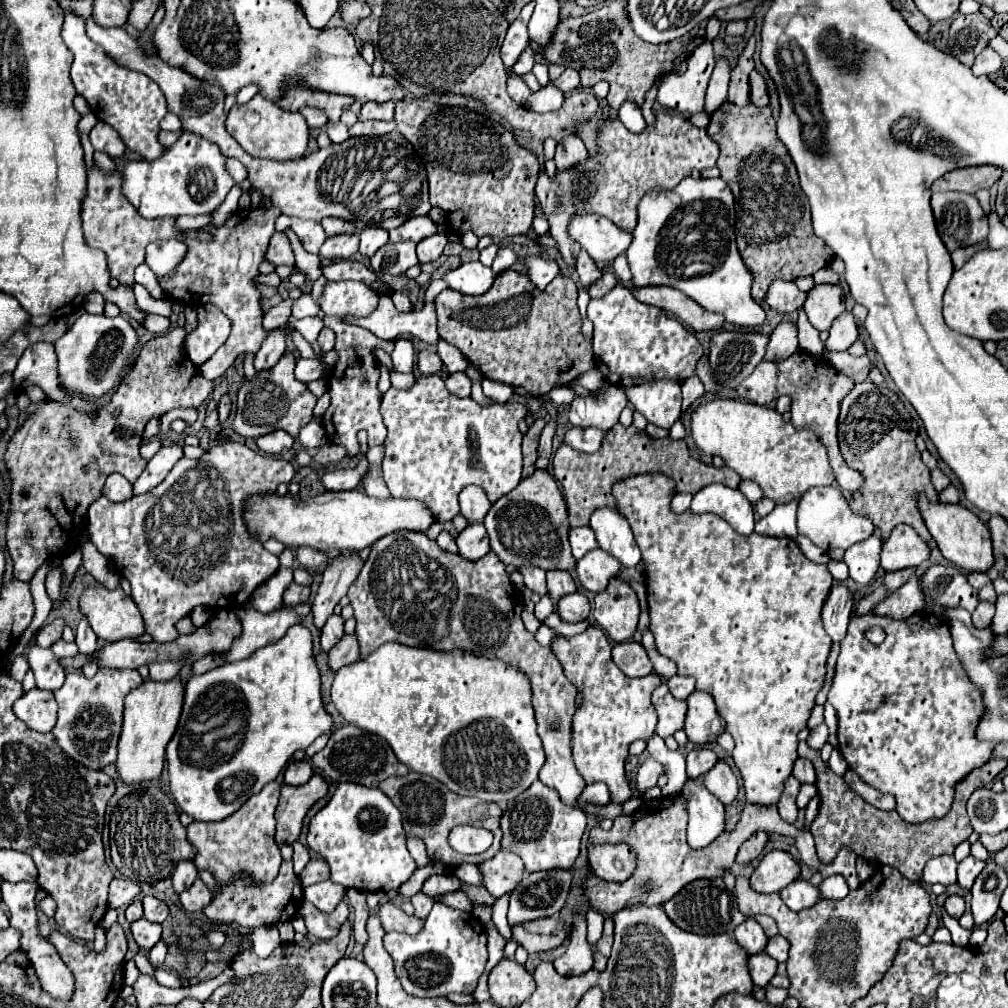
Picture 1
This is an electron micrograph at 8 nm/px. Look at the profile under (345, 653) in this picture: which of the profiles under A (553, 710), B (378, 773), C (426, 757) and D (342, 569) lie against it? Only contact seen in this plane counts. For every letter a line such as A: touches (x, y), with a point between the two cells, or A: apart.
A: touches (358, 645)
B: apart
C: touches (347, 664)
D: apart

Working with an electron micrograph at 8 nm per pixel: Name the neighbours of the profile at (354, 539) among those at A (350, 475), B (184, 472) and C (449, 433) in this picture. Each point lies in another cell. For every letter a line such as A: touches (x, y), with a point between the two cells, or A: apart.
A: touches (341, 490)
B: touches (244, 513)
C: touches (417, 499)

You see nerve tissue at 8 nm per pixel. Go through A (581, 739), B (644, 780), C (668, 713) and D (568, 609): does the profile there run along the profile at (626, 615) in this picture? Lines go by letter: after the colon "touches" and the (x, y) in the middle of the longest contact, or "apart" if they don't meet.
A: touches (603, 631)
B: apart
C: apart
D: touches (591, 610)

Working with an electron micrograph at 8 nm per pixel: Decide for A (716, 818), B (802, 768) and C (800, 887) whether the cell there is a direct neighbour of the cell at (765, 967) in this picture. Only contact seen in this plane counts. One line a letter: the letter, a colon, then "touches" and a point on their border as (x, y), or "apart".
A: apart
B: apart
C: apart

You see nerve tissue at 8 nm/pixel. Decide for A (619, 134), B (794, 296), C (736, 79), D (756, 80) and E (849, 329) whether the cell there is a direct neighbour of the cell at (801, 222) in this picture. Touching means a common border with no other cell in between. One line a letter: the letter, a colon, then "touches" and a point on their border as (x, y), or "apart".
A: touches (715, 143)
B: touches (774, 281)
C: touches (737, 105)
D: touches (758, 106)
E: apart

